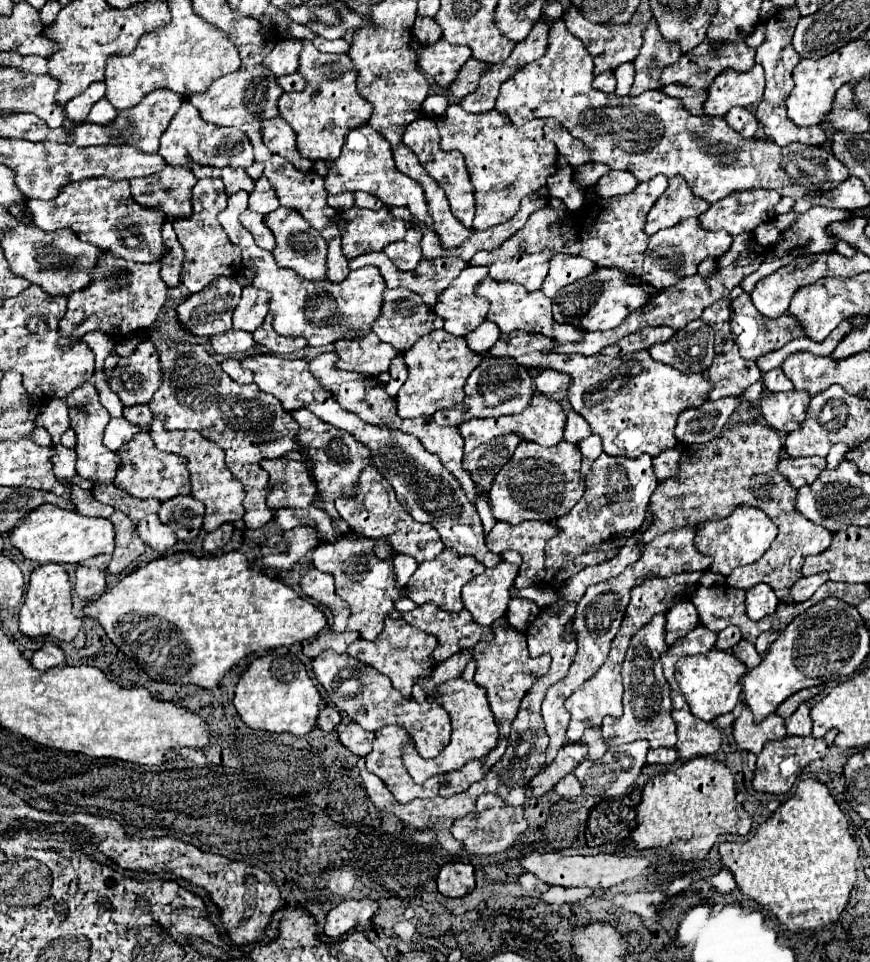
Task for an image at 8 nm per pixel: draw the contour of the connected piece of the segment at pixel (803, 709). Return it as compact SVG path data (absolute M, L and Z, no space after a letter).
M802 703L788 719L786 719L786 729L788 729L788 735L800 735L800 737L806 737L810 735L812 731L812 721L810 721L810 707L808 703Z

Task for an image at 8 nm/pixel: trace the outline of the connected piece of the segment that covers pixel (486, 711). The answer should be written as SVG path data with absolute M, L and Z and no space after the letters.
M452 679L438 687L436 695L440 695L440 703L448 712L451 719L452 735L450 743L444 747L444 751L434 759L422 759L418 751L414 749L414 743L408 743L404 747L404 765L408 773L412 775L414 783L422 785L426 779L438 773L448 773L460 769L464 763L470 763L472 759L482 759L488 755L490 749L494 749L498 739L498 727L494 723L494 715L486 701L486 691L478 687L474 681L464 679Z

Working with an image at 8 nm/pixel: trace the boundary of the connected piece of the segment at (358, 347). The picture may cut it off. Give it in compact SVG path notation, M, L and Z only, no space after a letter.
M368 333L364 339L340 339L334 343L334 351L338 353L338 369L364 371L372 377L388 371L392 359L398 355L390 343L380 343L380 339L376 339L376 333Z

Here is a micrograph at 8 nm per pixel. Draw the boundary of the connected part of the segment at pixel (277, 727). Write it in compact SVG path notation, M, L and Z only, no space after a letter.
M264 655L254 659L242 673L234 695L234 707L250 729L264 729L272 733L286 731L292 735L308 735L314 729L320 701L322 697L308 677L304 663L294 655Z

